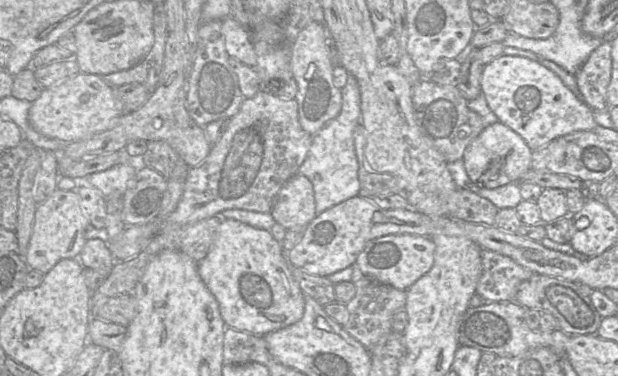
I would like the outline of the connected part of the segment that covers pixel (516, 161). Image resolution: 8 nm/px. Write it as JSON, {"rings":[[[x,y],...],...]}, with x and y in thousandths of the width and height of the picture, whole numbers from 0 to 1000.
{"rings":[[[811,322],[785,338],[751,402],[752,452],[772,495],[798,503],[828,484],[859,449],[861,399],[848,370]]]}

